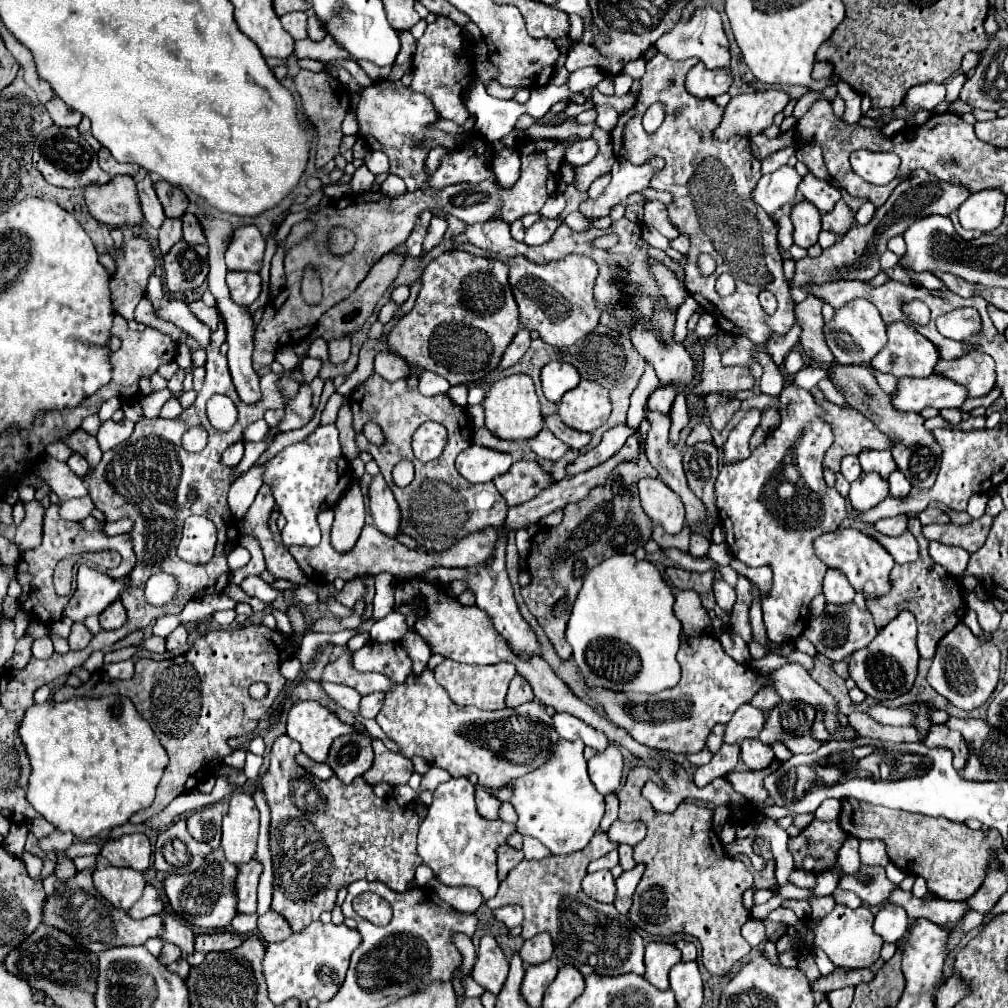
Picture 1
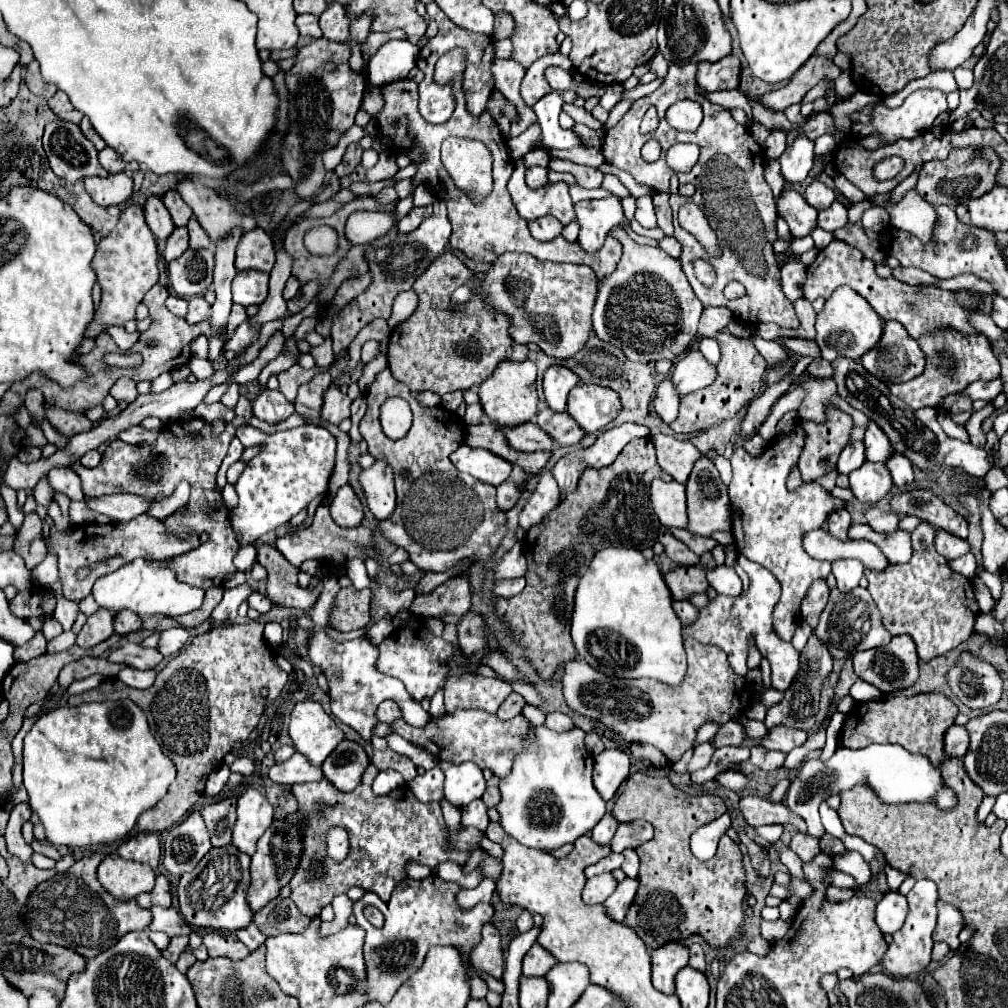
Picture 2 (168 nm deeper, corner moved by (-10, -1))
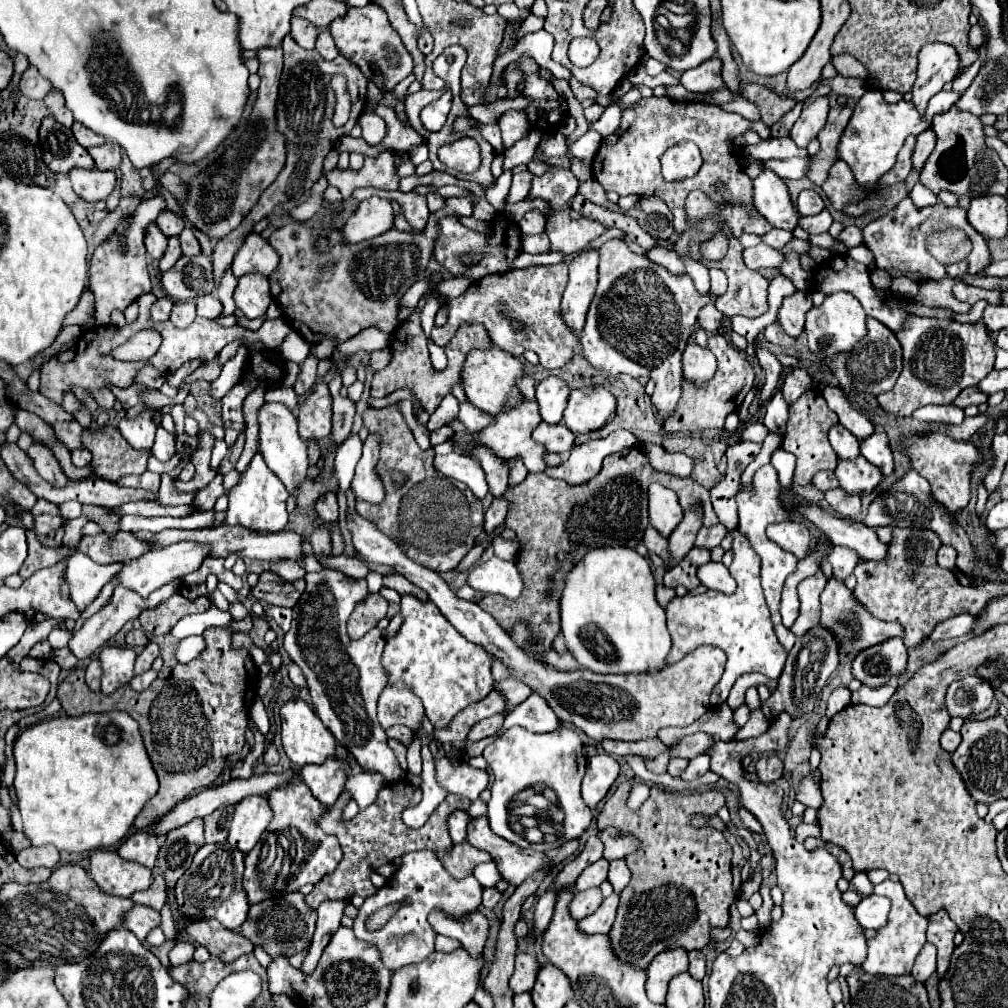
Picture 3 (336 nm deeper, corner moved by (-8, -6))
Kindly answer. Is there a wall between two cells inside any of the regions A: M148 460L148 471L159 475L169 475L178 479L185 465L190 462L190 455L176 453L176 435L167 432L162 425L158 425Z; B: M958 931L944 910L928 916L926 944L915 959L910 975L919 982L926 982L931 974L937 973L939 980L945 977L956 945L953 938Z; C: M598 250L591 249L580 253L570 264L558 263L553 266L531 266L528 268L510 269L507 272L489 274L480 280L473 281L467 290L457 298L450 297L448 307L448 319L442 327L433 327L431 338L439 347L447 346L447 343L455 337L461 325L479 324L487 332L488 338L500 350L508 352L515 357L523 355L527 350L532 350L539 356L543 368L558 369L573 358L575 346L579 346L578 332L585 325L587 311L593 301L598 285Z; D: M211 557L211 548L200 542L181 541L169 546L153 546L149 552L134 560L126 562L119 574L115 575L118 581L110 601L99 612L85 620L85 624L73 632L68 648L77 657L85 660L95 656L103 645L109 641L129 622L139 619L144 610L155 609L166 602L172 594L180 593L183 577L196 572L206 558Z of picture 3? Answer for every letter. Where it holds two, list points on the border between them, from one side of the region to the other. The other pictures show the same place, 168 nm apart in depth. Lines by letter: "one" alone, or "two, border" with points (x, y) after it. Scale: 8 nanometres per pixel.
A: two, border (151, 454), (160, 461), (166, 461), (176, 455)
B: two, border (926, 943), (929, 942), (934, 946), (936, 971)
C: two, border (568, 265), (567, 281), (560, 299), (559, 313), (562, 321), (577, 333)
D: two, border (180, 580), (168, 581), (146, 596), (141, 596), (136, 591), (124, 585), (119, 585)

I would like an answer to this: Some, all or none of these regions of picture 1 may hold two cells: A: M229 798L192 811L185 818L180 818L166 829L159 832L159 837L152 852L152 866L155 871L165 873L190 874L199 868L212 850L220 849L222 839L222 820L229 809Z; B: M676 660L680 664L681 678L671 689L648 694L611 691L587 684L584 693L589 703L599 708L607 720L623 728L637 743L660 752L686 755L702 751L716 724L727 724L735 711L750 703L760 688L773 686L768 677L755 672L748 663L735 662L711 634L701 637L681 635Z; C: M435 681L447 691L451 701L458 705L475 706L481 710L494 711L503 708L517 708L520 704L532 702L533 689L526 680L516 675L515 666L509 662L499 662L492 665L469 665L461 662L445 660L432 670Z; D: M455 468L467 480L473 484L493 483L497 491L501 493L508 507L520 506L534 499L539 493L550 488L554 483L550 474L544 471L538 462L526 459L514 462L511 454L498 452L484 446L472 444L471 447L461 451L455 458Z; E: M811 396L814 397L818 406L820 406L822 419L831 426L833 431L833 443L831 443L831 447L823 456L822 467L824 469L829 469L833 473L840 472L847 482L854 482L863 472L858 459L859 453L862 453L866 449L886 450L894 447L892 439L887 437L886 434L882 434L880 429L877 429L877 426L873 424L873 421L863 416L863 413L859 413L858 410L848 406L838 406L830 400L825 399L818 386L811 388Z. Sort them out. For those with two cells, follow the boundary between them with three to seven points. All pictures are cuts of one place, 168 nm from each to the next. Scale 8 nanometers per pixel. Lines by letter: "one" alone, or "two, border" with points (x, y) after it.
A: two, border (185, 818), (187, 830), (196, 839), (206, 843), (212, 849)
B: one
C: two, border (515, 674), (506, 690), (504, 698), (506, 706)
D: two, border (514, 462), (506, 471), (497, 475), (492, 482)
E: two, border (857, 455), (845, 455), (839, 463), (840, 471)

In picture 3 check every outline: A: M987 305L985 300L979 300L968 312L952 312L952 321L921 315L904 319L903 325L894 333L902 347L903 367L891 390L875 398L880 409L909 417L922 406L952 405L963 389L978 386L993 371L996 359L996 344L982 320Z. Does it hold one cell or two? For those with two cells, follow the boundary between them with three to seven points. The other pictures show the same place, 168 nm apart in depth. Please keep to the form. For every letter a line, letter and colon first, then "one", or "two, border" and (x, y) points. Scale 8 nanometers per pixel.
A: two, border (981, 319), (973, 323), (952, 321)

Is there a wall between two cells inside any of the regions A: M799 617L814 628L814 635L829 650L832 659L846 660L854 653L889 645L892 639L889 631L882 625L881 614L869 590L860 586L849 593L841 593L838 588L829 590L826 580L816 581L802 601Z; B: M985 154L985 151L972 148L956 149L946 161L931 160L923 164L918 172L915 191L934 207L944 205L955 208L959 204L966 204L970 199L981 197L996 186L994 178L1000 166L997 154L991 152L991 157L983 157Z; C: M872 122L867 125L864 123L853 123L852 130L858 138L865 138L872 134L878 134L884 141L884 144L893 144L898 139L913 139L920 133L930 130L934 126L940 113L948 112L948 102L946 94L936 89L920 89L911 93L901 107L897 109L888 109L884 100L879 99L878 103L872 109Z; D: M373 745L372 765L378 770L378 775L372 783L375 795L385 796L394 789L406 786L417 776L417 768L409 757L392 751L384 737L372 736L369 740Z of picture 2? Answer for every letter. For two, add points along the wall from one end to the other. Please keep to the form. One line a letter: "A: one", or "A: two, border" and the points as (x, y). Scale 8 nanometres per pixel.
A: two, border (830, 590), (824, 609), (818, 616), (815, 627)
B: one
C: one
D: two, border (378, 771), (387, 768), (396, 770), (407, 782)

